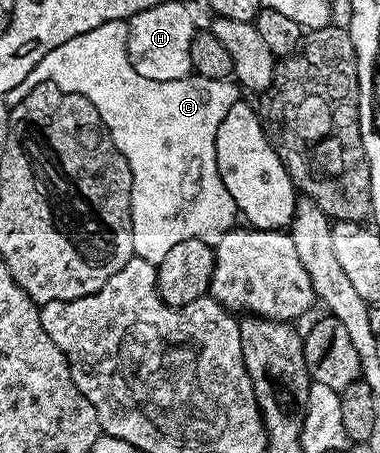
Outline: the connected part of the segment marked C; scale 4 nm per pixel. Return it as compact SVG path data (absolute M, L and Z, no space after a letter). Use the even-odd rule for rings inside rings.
M106 21L101 23L101 27L93 27L93 31L85 31L85 35L77 35L73 39L69 39L69 43L61 43L61 47L49 51L49 55L45 55L45 59L41 59L41 63L32 65L26 84L32 86L51 81L57 87L61 87L61 91L81 95L85 99L89 99L89 103L93 103L93 107L97 107L97 115L101 115L101 119L117 147L117 151L121 151L121 155L125 155L125 159L129 163L129 171L133 175L133 191L131 192L133 251L136 257L145 259L157 267L161 263L161 259L165 259L166 253L175 244L181 243L185 239L197 239L198 237L215 239L236 228L236 205L233 201L233 196L229 195L229 191L226 190L224 183L222 183L221 175L218 174L218 167L215 162L214 140L217 139L217 129L222 119L225 118L226 112L233 107L235 101L240 100L241 89L231 79L203 78L198 75L192 75L190 77L182 77L176 81L158 81L157 79L145 79L145 75L137 75L137 71L133 71L133 67L127 58L127 26L127 21Z

